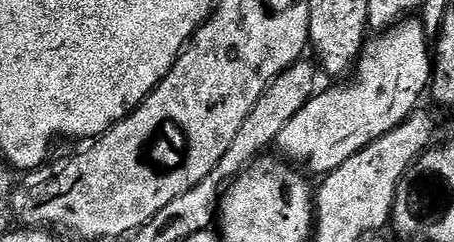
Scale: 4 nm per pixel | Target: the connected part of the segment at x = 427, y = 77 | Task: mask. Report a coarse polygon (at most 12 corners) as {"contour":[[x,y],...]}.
{"contour":[[421,19],[366,42],[353,83],[318,90],[276,150],[324,177],[418,110]]}

